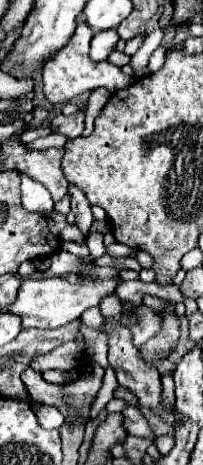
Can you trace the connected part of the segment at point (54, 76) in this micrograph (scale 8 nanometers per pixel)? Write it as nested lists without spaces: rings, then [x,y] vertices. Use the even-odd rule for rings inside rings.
[[[81,19],[77,23],[77,29],[71,35],[69,43],[45,61],[45,65],[43,65],[43,91],[51,103],[67,103],[75,95],[81,95],[81,93],[97,89],[97,87],[105,87],[109,91],[119,91],[119,89],[129,87],[135,81],[133,77],[123,75],[121,69],[111,65],[111,63],[93,63],[91,61],[89,43],[91,43],[93,35],[95,35],[93,29],[87,27],[87,23],[83,23],[83,19]]]

